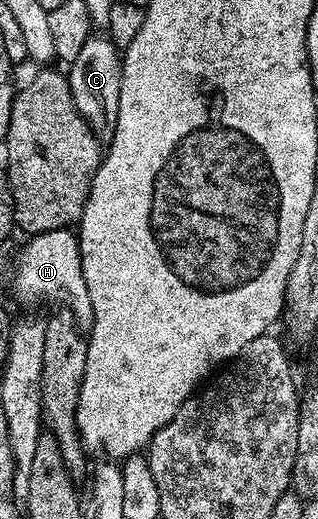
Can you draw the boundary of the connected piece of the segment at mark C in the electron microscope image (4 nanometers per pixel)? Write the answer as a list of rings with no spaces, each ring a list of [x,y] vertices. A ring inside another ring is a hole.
[[[90,35],[79,50],[79,58],[68,65],[67,79],[75,98],[77,113],[89,124],[89,129],[98,137],[108,138],[117,129],[119,114],[119,90],[121,89],[121,62],[123,56],[105,36]]]

